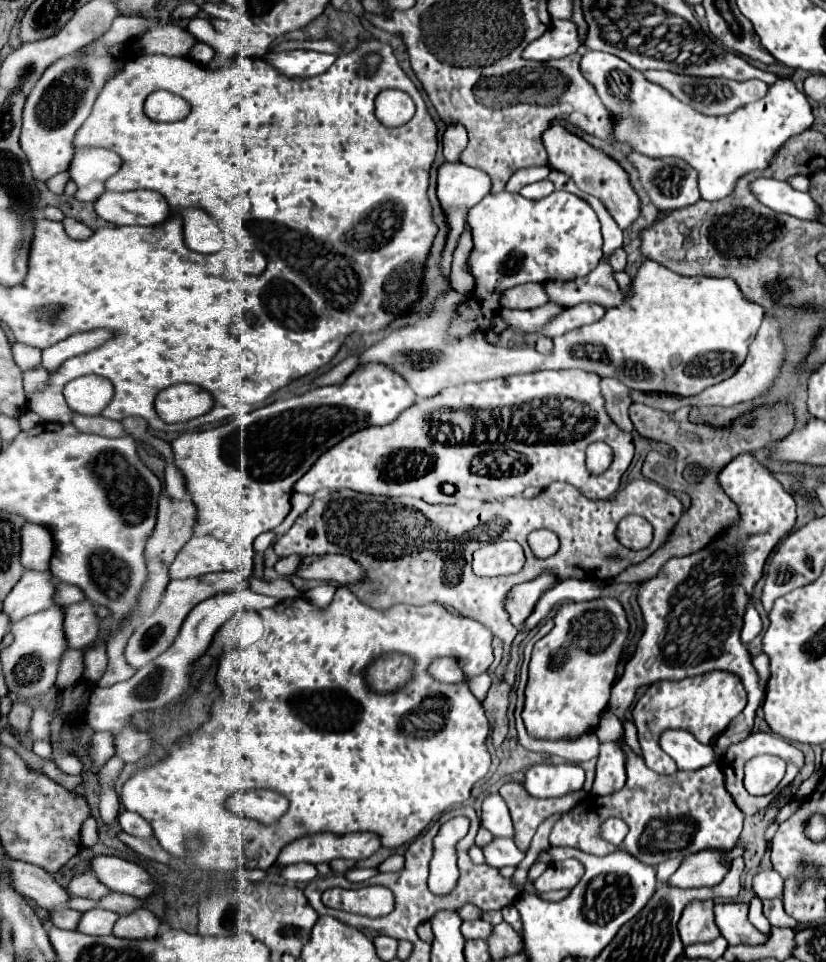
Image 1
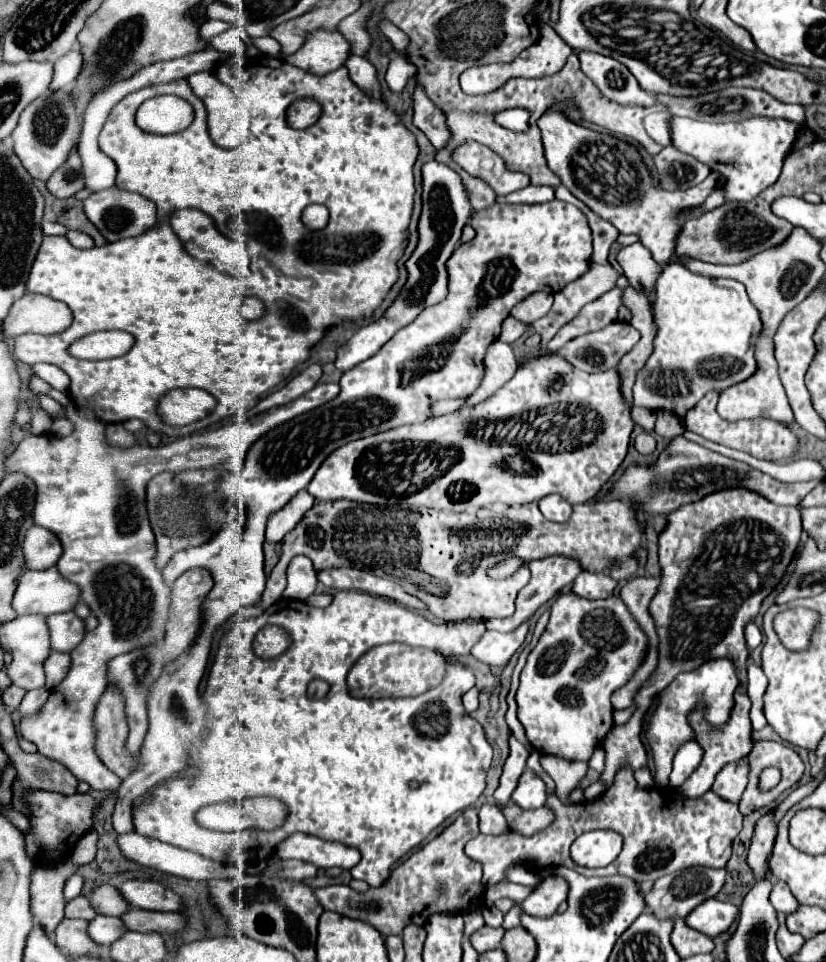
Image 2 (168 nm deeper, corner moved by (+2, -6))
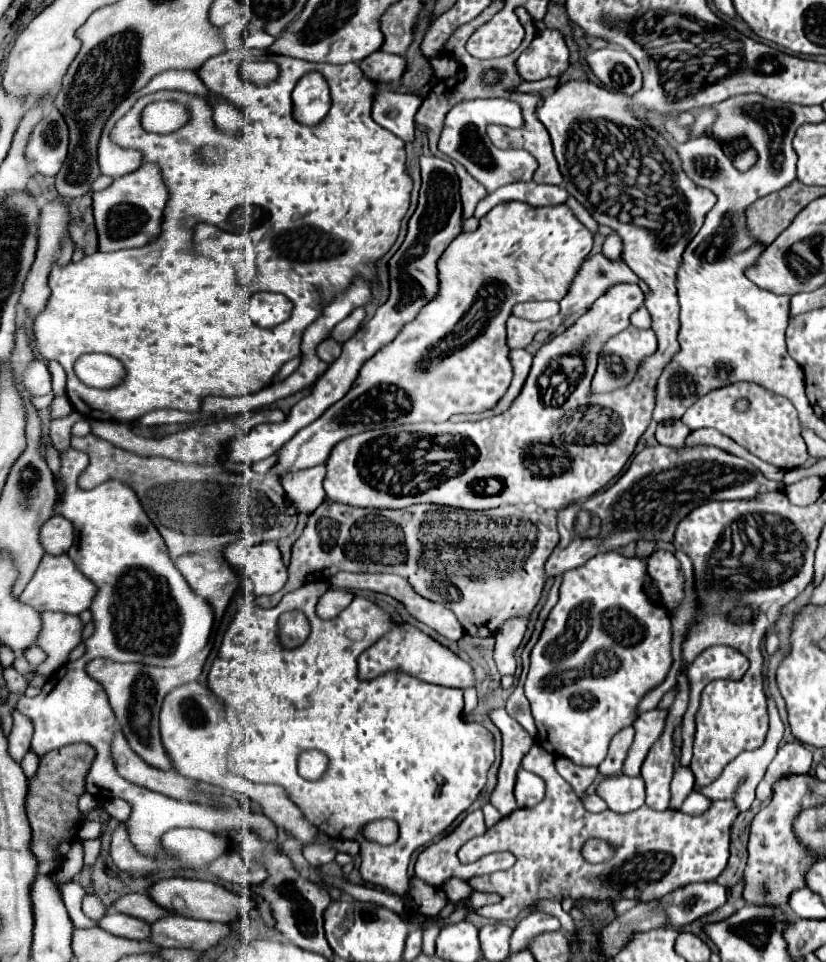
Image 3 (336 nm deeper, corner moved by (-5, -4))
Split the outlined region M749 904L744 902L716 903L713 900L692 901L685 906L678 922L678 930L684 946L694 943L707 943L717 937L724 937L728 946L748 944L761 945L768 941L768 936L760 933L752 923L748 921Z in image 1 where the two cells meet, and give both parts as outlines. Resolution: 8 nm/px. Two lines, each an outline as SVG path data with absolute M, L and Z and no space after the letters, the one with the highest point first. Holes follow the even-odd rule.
M692 901L685 906L678 922L678 930L684 946L707 943L720 937L713 912L714 901Z
M744 902L714 904L715 924L720 936L728 941L728 946L761 945L768 941L768 936L748 921L748 909L749 904Z

